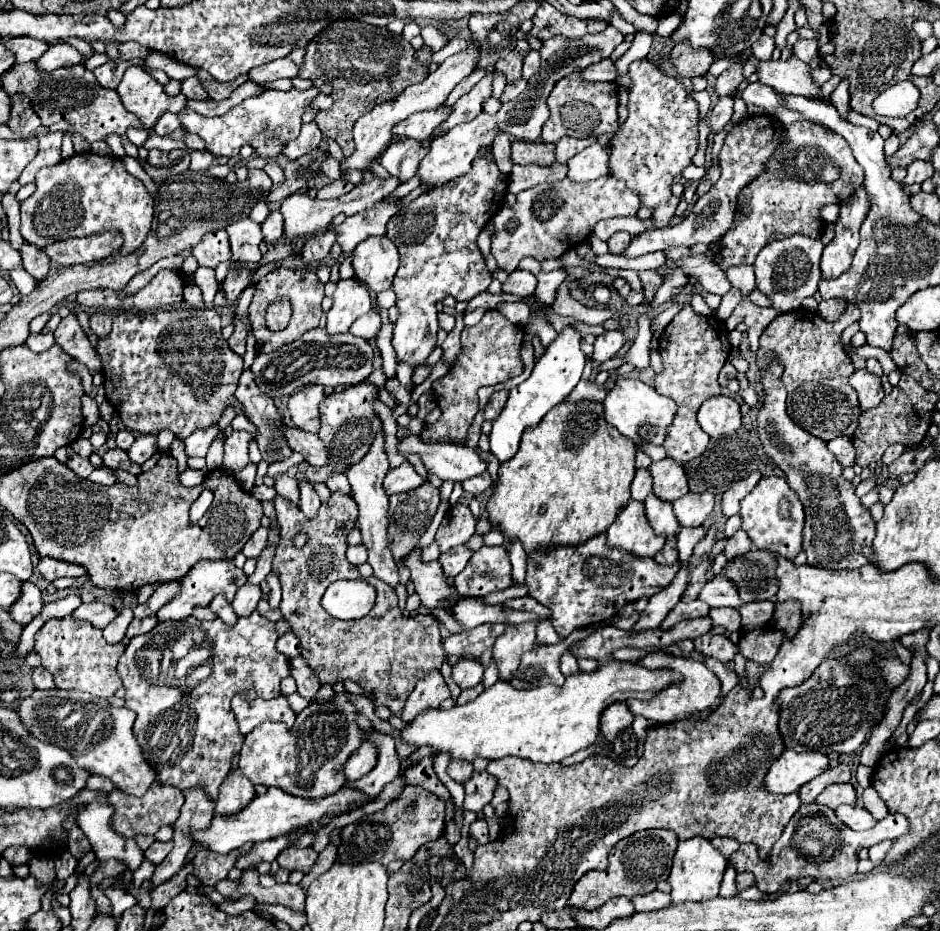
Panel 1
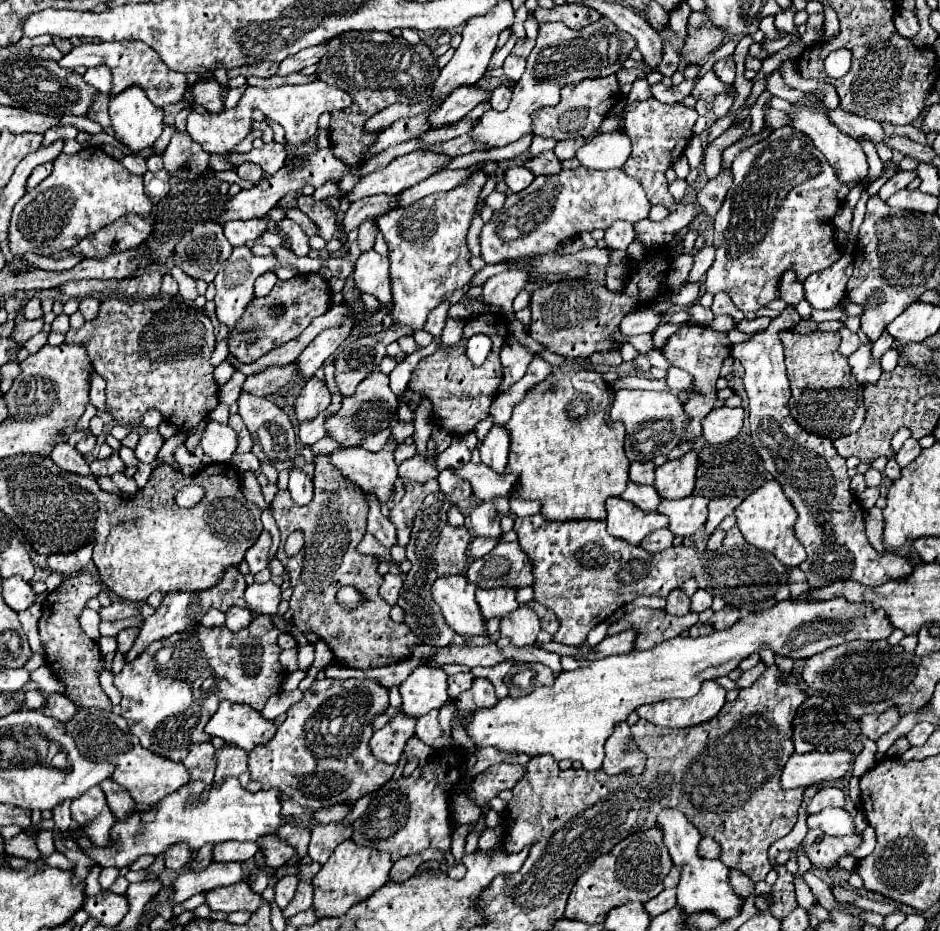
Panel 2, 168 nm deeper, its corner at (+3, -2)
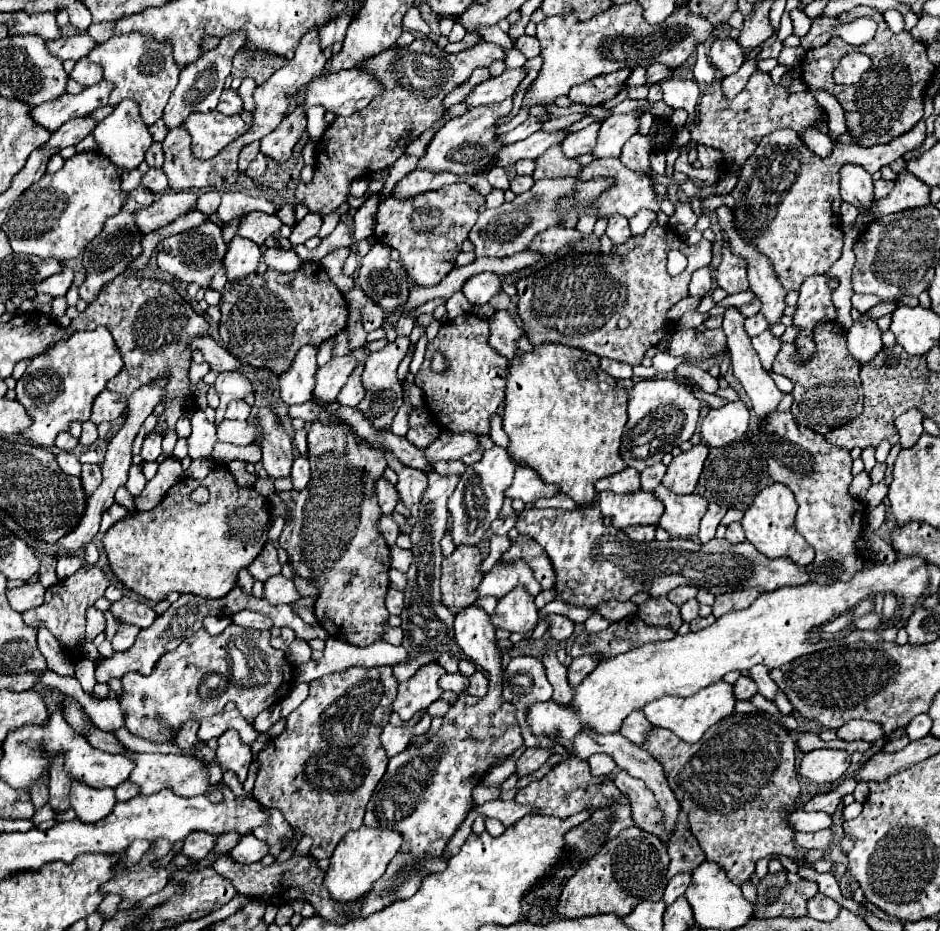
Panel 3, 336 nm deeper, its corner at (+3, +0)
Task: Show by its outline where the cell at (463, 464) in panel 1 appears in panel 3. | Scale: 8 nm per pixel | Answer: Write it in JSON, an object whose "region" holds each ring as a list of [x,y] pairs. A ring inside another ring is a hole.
{"region":[[[517,467],[513,483],[507,489],[507,497],[511,499],[521,499],[523,503],[533,503],[541,497],[555,497],[557,493],[561,493],[559,485],[551,485],[545,483],[535,469],[531,467]]]}

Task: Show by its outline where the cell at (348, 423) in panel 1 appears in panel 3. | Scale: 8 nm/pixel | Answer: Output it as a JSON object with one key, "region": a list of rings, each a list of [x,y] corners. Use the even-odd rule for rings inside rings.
{"region":[[[397,337],[393,343],[387,343],[383,349],[371,353],[365,361],[365,369],[363,369],[363,385],[367,389],[365,393],[365,399],[357,405],[357,409],[377,427],[377,429],[389,429],[391,427],[391,421],[397,413],[397,409],[401,407],[403,403],[403,385],[401,381],[397,379],[395,371],[401,363],[401,359],[407,355],[407,349],[409,349],[409,337]]]}

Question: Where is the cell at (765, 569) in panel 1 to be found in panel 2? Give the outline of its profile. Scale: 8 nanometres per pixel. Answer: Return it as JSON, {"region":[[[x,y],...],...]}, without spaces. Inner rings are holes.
{"region":[[[541,515],[515,517],[515,531],[519,535],[519,545],[525,555],[533,563],[533,591],[535,601],[551,609],[559,619],[559,631],[553,635],[555,643],[565,645],[581,645],[587,639],[587,633],[607,621],[617,609],[631,603],[641,595],[657,595],[667,597],[671,589],[681,587],[689,577],[695,577],[701,589],[711,591],[713,597],[721,597],[727,605],[737,607],[741,613],[761,613],[771,609],[777,601],[777,595],[783,597],[777,589],[787,585],[787,567],[777,561],[771,553],[765,553],[753,545],[743,547],[719,547],[717,551],[695,551],[691,547],[669,547],[659,555],[651,555],[641,547],[631,547],[631,543],[623,543],[623,539],[615,539],[607,533],[603,521],[567,521],[567,523],[551,523],[543,521]]]}

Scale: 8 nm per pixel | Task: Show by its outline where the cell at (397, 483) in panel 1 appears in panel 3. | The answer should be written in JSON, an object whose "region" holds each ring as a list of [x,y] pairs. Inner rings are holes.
{"region":[[[441,433],[441,437],[437,437],[427,449],[425,455],[429,459],[429,463],[439,461],[439,459],[459,459],[465,453],[471,453],[475,449],[479,449],[479,435],[477,433]]]}

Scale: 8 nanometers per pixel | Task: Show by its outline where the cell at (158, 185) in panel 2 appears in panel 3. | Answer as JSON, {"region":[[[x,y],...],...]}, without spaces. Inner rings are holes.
{"region":[[[137,187],[135,191],[131,191],[127,195],[127,201],[121,207],[121,211],[115,217],[109,217],[105,221],[105,225],[103,225],[103,231],[85,247],[85,251],[83,251],[83,269],[85,269],[87,277],[85,277],[83,285],[79,287],[81,299],[85,299],[87,303],[91,303],[91,299],[97,297],[99,289],[107,281],[111,281],[117,275],[121,275],[131,265],[131,261],[135,261],[141,255],[141,239],[143,239],[143,233],[137,229],[133,215],[137,211],[149,207],[153,201],[155,201],[155,195],[153,193],[147,193],[147,189],[143,189],[143,187]]]}

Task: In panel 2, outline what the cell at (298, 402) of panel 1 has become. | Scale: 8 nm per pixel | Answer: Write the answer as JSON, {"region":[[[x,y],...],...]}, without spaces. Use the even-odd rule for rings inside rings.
{"region":[[[311,377],[295,399],[295,417],[299,423],[311,421],[319,413],[323,413],[329,407],[329,403],[331,403],[331,393],[327,385],[321,379]]]}

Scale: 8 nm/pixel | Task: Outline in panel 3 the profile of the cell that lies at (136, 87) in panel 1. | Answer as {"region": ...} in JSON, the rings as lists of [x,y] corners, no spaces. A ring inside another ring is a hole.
{"region":[[[121,101],[109,117],[105,117],[101,123],[97,123],[93,137],[95,137],[95,143],[97,143],[99,155],[105,157],[117,169],[117,173],[113,175],[115,179],[121,179],[121,175],[125,171],[137,169],[137,165],[145,159],[145,151],[153,143],[149,129],[143,125],[143,119],[139,117],[139,111],[135,109],[133,101]]]}

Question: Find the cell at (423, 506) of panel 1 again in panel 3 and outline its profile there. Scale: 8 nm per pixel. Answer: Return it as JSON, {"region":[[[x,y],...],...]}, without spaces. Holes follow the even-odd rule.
{"region":[[[391,453],[385,455],[387,459],[387,465],[397,473],[399,481],[397,481],[397,491],[405,503],[405,507],[411,509],[413,517],[409,519],[409,523],[415,523],[417,519],[417,507],[419,507],[419,501],[423,497],[423,491],[427,489],[427,475],[423,471],[417,471],[417,469],[411,469],[411,467],[405,467],[401,465],[401,461],[397,457],[393,457]]]}

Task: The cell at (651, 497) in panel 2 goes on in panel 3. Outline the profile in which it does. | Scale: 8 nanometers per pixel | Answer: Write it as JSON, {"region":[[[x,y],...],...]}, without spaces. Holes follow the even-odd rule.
{"region":[[[631,467],[619,471],[619,473],[613,473],[609,477],[603,477],[601,481],[595,483],[595,491],[605,491],[605,489],[611,489],[613,493],[633,493],[633,491],[639,491],[639,473]]]}

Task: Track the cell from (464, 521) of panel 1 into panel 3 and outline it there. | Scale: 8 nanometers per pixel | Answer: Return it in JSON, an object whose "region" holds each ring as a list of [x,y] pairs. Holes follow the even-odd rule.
{"region":[[[479,547],[455,549],[441,567],[441,601],[449,609],[471,607],[479,595],[477,587],[483,579],[481,575],[483,555]]]}

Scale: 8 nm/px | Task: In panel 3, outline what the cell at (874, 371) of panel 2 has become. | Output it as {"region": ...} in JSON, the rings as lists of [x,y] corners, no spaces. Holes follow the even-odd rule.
{"region":[[[861,313],[847,331],[847,347],[859,363],[871,361],[871,357],[875,357],[875,353],[879,353],[879,349],[883,347],[877,321],[871,319],[867,313]]]}

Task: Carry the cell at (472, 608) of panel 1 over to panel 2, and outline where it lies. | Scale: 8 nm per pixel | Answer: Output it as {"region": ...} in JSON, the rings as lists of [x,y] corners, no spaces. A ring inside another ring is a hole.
{"region":[[[499,587],[499,589],[477,589],[475,599],[479,605],[479,611],[483,615],[483,619],[493,619],[493,617],[507,617],[511,615],[519,603],[515,601],[515,593],[517,589],[509,589],[509,587]]]}

